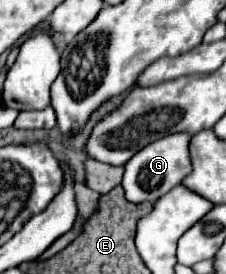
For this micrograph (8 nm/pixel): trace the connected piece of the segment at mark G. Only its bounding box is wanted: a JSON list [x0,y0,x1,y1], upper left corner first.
[122,132,192,204]

